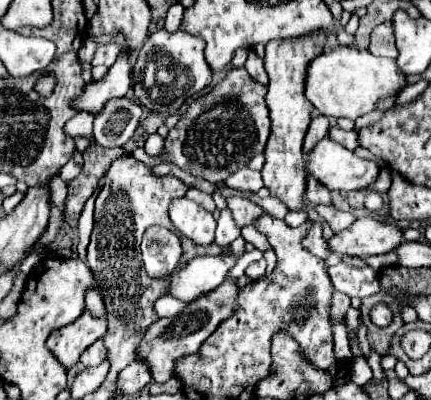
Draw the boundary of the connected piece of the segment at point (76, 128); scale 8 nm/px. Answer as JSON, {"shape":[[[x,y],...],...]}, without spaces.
{"shape":[[[79,112],[75,117],[71,118],[66,124],[65,124],[65,133],[67,135],[71,135],[71,137],[76,138],[77,136],[84,136],[89,139],[93,139],[94,142],[94,137],[93,137],[93,122],[94,122],[95,116],[92,113],[89,112]]]}

